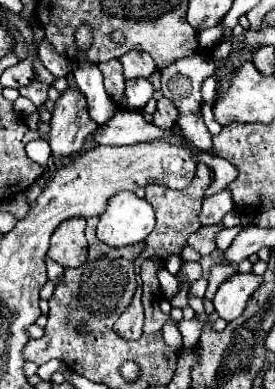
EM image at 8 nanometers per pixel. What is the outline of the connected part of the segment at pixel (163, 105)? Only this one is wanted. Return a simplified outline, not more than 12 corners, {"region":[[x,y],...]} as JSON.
{"region":[[169,99],[157,101],[153,125],[171,129],[177,121],[177,107]]}

